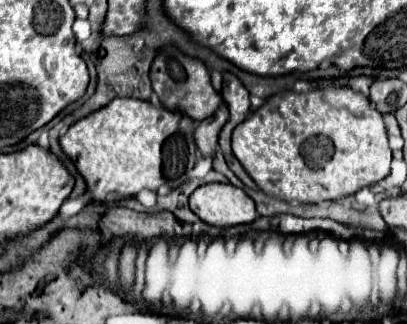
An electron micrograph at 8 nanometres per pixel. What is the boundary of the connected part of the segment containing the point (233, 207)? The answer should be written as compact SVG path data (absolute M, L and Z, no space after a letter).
M208 183L190 195L190 209L200 221L214 227L246 225L256 219L254 201L230 183Z

